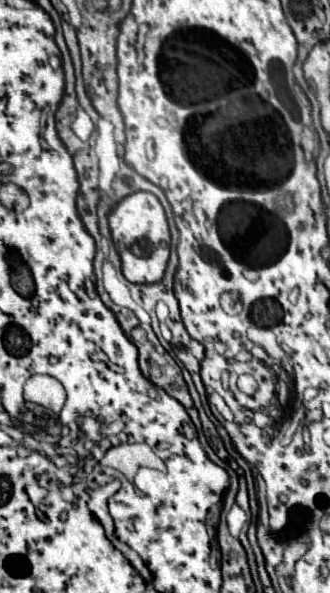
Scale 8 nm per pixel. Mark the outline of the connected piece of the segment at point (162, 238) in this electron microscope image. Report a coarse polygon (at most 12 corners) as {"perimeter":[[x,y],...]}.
{"perimeter":[[130,193],[108,225],[130,283],[158,283],[170,255],[160,201]]}

